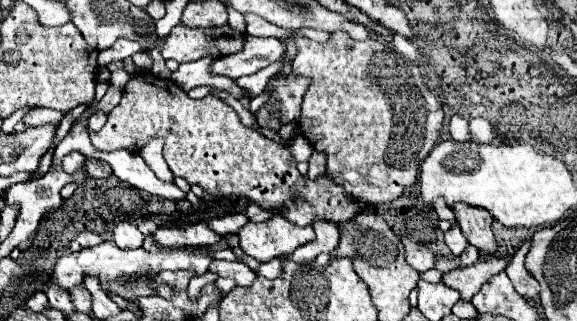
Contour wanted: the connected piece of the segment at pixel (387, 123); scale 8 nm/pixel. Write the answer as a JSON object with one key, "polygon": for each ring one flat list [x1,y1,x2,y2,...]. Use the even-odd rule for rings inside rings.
{"polygon":[[345,32,331,34,327,44,317,44,301,34,293,34,293,40,297,46,293,72,313,80,303,98,303,124,299,124,299,128,315,150,327,152,327,176,347,188,355,200,363,200,371,206,389,204,403,196,407,188,417,184,421,162,437,144,445,118,439,98,435,98,423,84,419,66,399,56,381,40,371,38,357,42]]}

